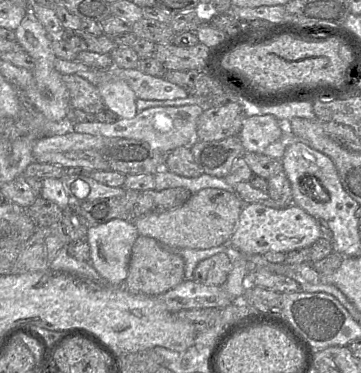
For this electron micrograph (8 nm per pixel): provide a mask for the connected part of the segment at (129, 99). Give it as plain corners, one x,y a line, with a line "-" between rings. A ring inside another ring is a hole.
113,79
97,86
104,107
114,112
120,119
131,119
137,114
137,97
122,79

